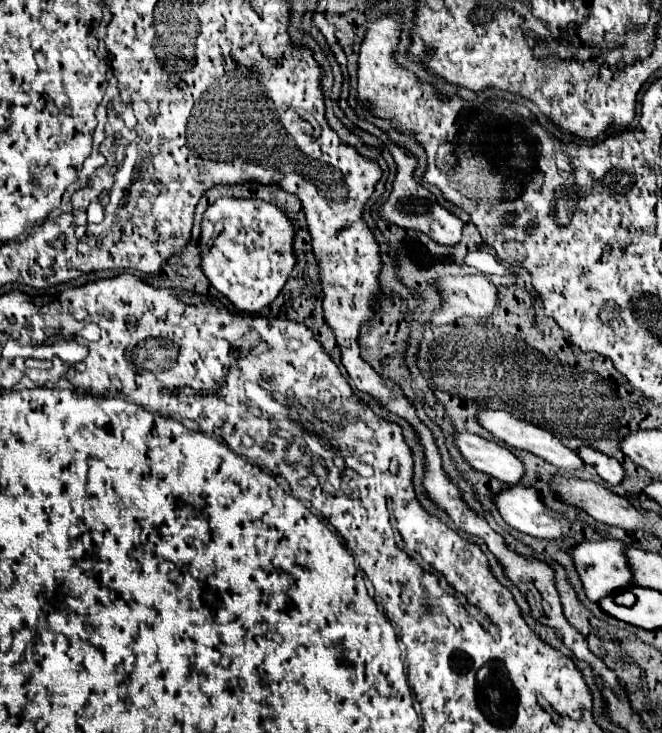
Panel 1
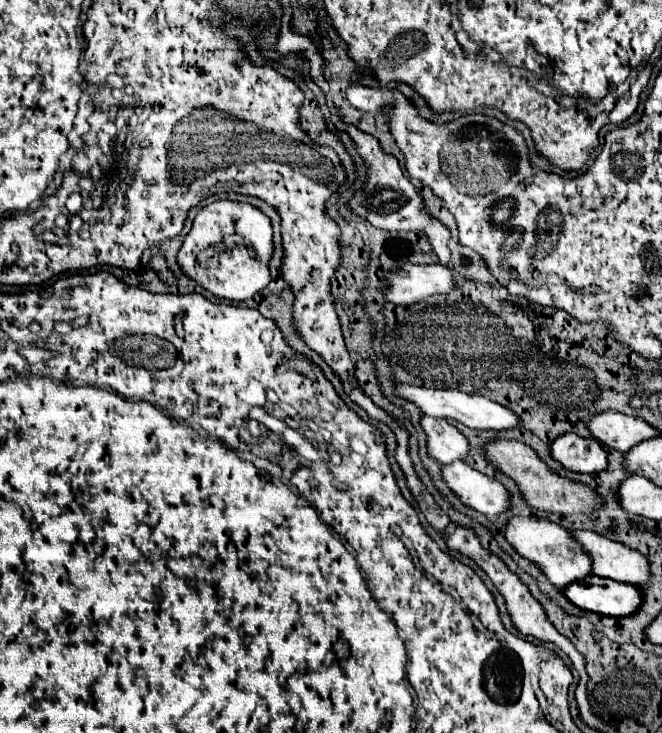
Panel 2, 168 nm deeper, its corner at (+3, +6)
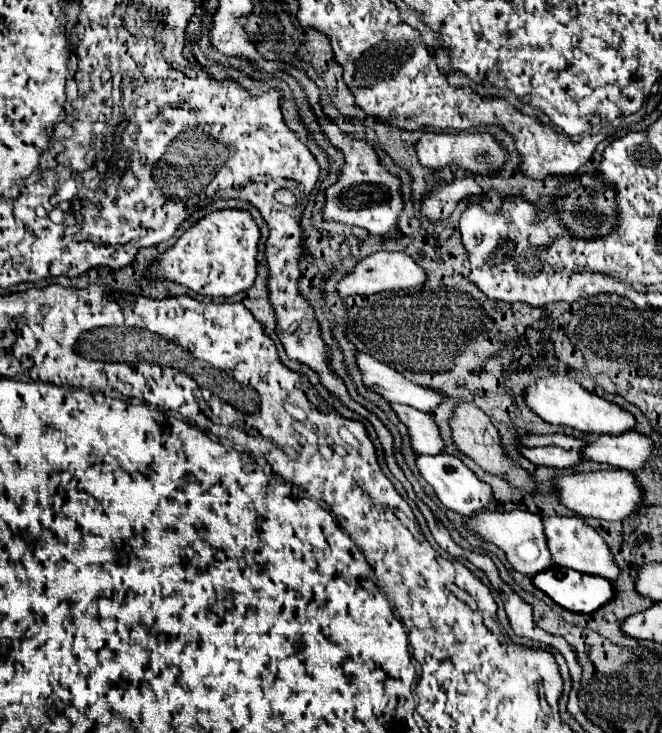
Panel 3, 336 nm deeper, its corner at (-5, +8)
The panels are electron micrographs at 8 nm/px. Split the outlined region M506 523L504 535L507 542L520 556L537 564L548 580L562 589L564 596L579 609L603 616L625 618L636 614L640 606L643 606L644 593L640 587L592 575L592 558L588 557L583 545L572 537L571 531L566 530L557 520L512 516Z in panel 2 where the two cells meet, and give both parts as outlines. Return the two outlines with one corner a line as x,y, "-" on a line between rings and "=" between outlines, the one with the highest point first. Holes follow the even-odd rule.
512,516
506,523
504,535
507,542
520,556
537,564
548,580
558,588
563,589
572,582
592,576
592,558
588,557
583,545
572,537
571,531
566,530
557,520
544,520
535,516
=
595,575
564,586
562,592
583,611
615,618
636,614
644,601
644,593
640,587

